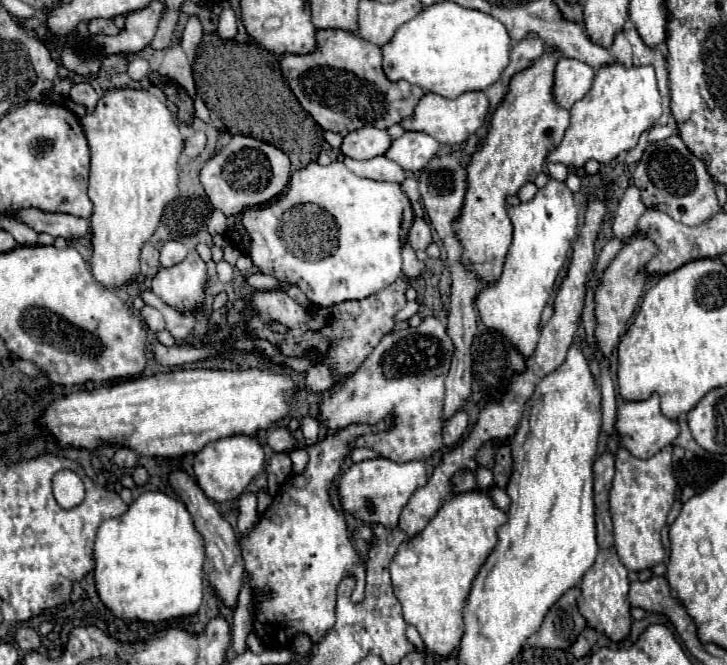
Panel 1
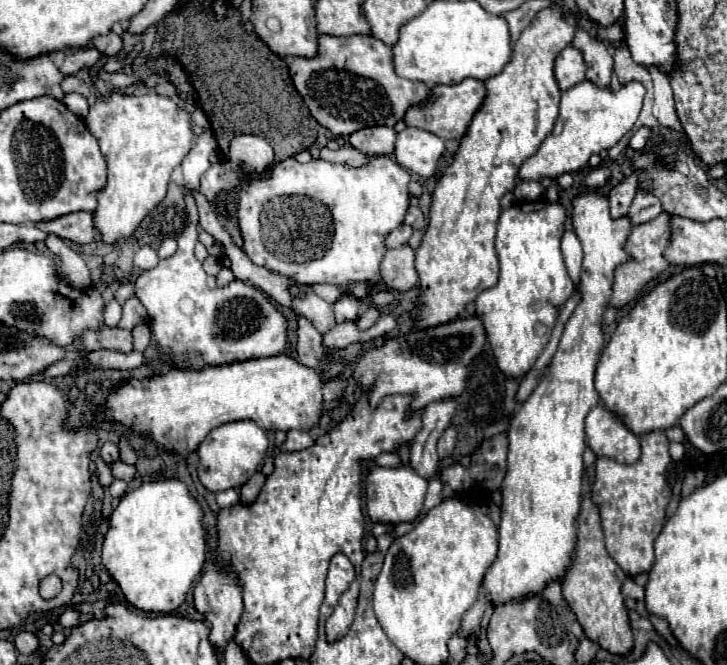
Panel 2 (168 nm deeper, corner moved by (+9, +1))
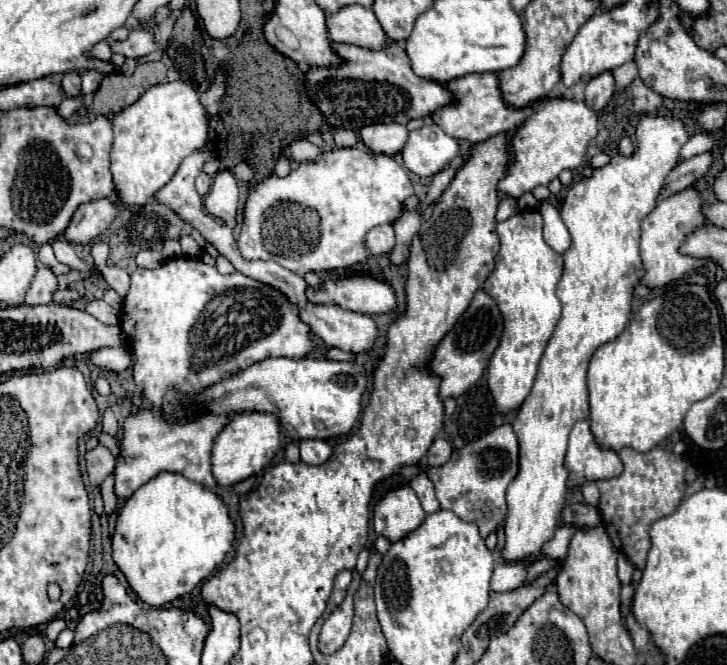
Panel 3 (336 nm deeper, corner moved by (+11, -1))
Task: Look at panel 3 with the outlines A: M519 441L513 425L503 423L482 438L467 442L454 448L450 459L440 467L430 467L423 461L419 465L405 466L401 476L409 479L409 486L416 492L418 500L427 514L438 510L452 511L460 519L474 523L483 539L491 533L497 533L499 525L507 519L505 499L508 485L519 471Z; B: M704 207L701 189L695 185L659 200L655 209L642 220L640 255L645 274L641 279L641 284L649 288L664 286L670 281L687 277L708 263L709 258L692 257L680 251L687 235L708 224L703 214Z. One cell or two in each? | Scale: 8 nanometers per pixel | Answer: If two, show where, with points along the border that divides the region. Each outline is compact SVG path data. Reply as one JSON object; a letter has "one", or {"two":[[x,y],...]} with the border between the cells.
{"A":{"two":[[410,480],[420,472],[423,472],[433,484],[440,509]]},"B":"one"}

